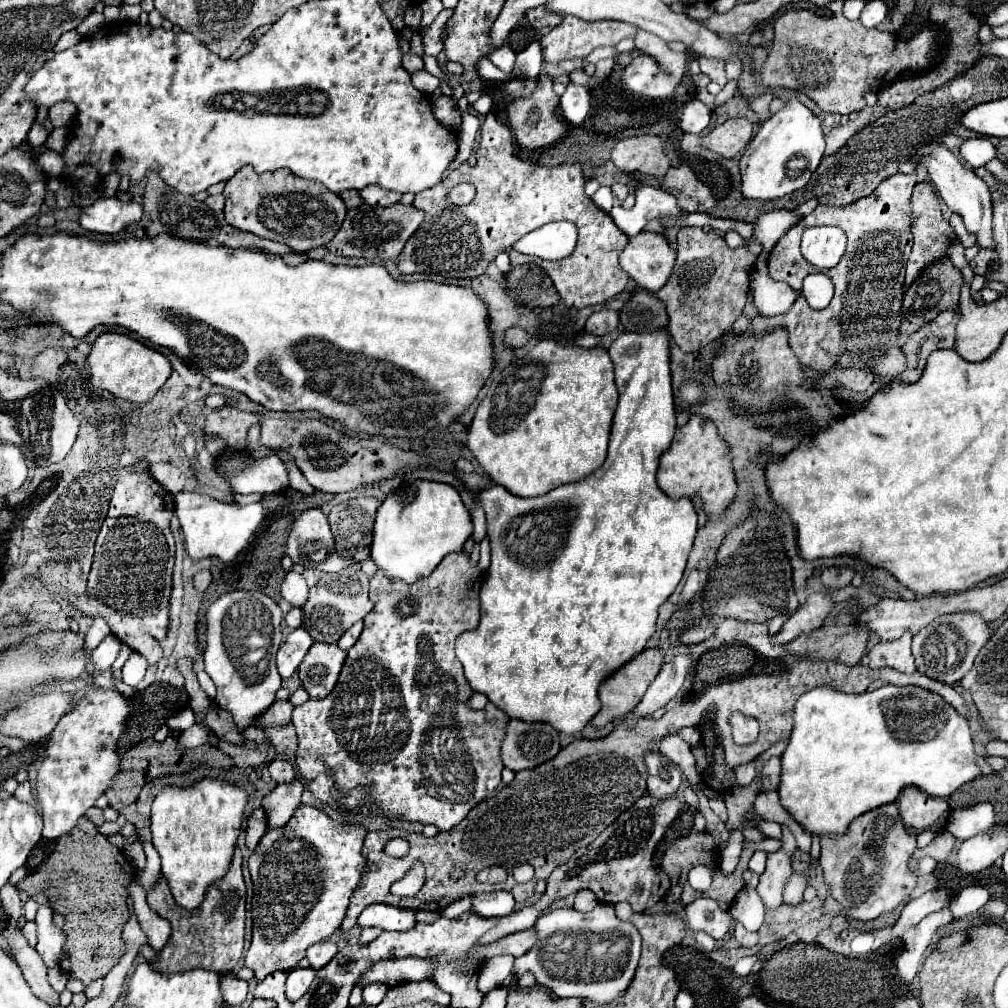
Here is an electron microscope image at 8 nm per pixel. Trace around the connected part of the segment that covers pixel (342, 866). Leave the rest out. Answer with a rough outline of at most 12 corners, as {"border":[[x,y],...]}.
{"border":[[304,804],[248,860],[258,982],[340,928],[364,826]]}

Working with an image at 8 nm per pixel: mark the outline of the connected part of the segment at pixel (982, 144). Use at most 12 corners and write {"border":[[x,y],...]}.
{"border":[[970,138],[960,156],[972,168],[996,158],[988,138]]}

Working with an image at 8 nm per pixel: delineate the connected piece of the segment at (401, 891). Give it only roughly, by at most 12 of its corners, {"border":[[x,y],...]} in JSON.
{"border":[[414,864],[390,890],[396,896],[416,896],[424,886],[424,866]]}

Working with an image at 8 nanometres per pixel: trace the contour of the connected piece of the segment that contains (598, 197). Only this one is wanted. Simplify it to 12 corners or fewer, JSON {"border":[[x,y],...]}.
{"border":[[600,187],[591,197],[604,212],[614,206],[612,190]]}

